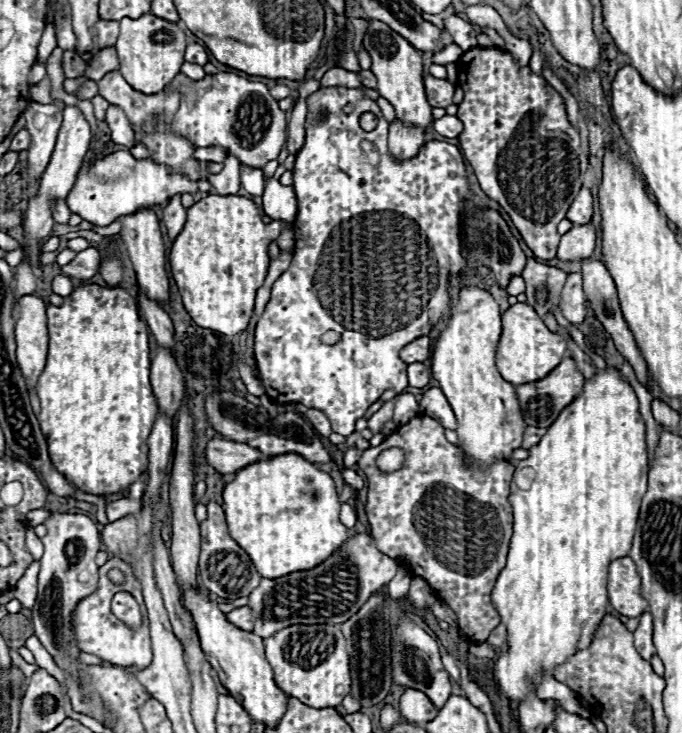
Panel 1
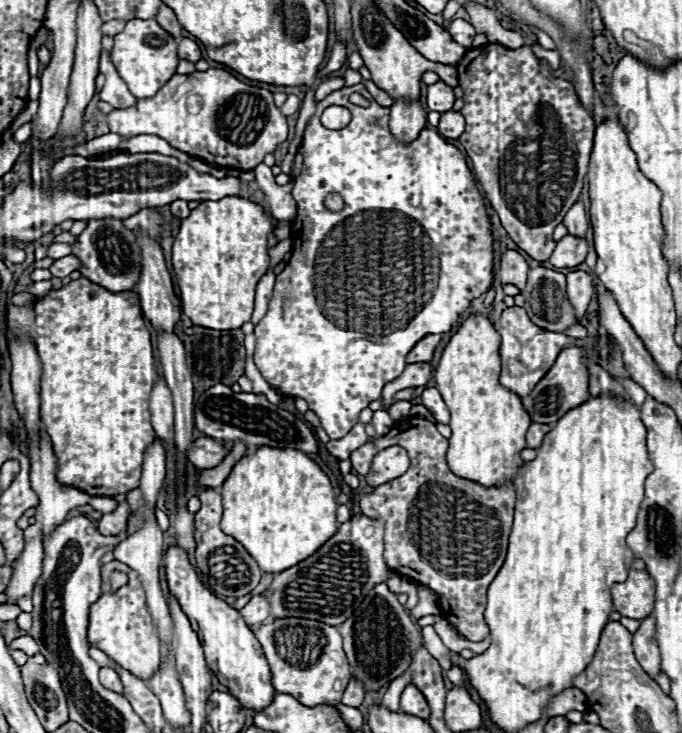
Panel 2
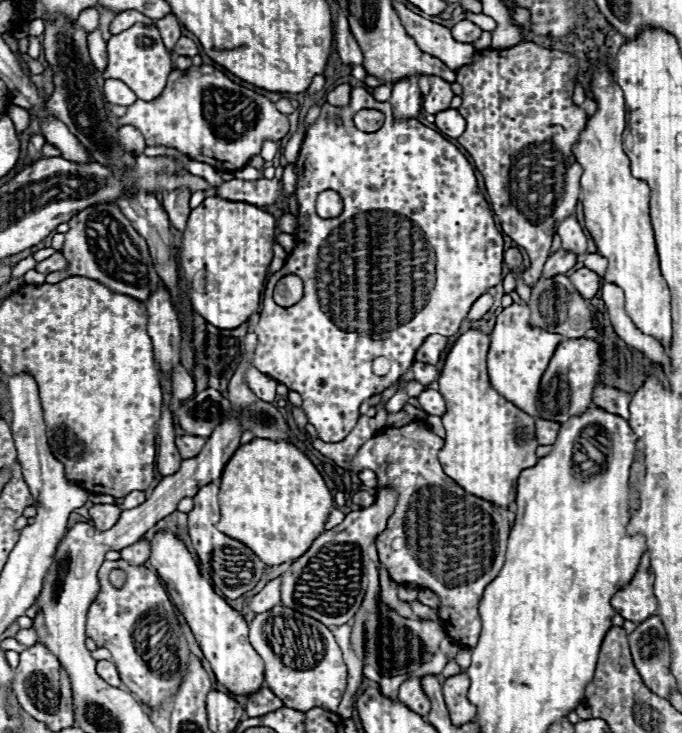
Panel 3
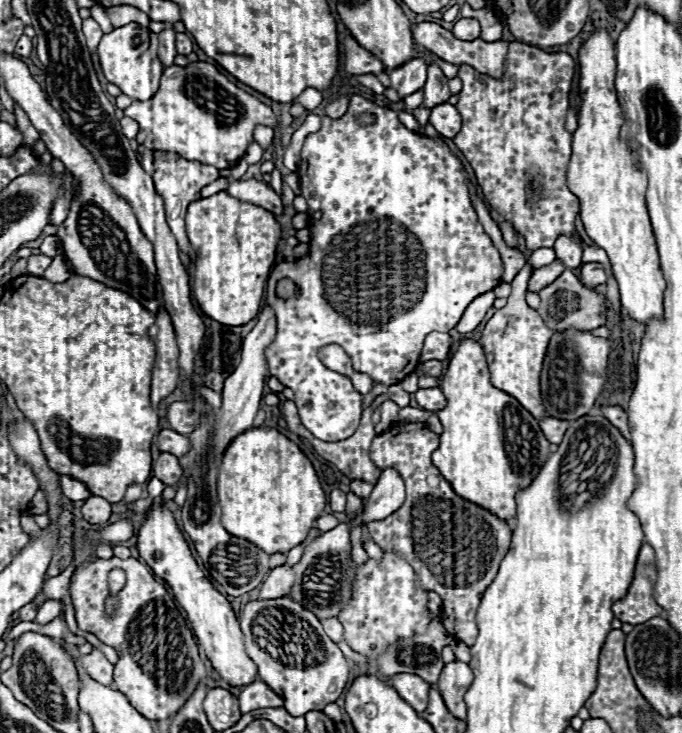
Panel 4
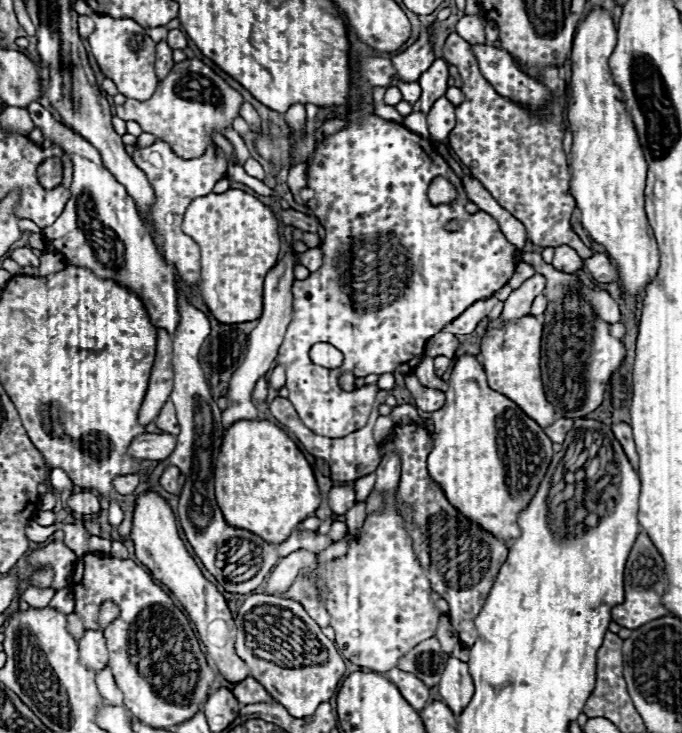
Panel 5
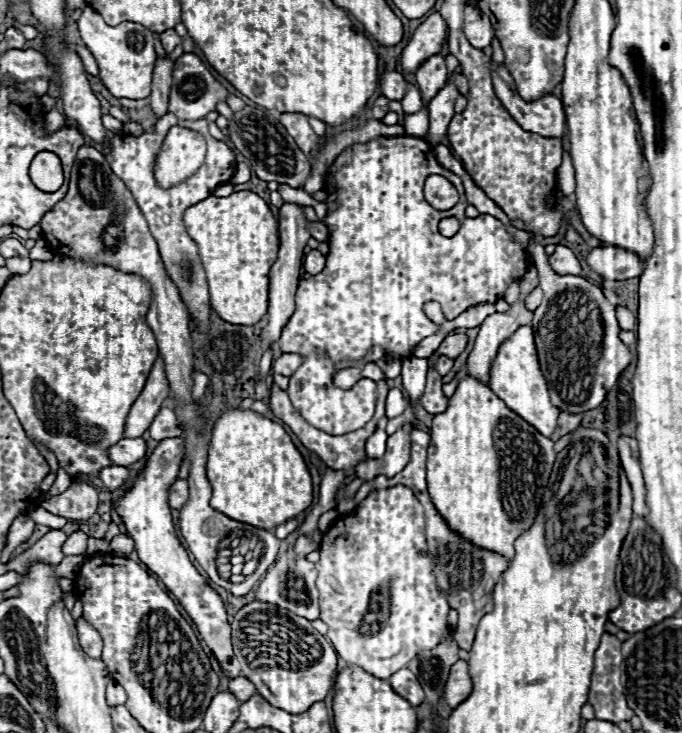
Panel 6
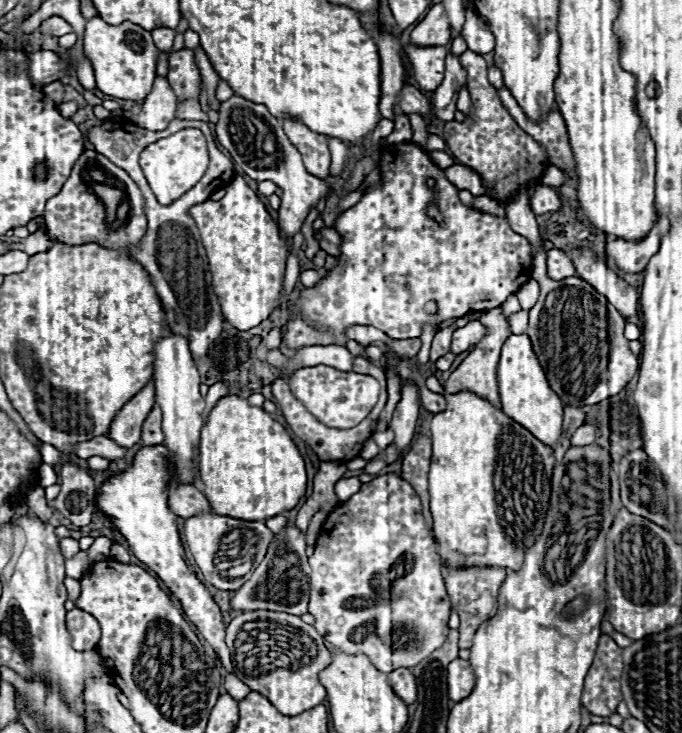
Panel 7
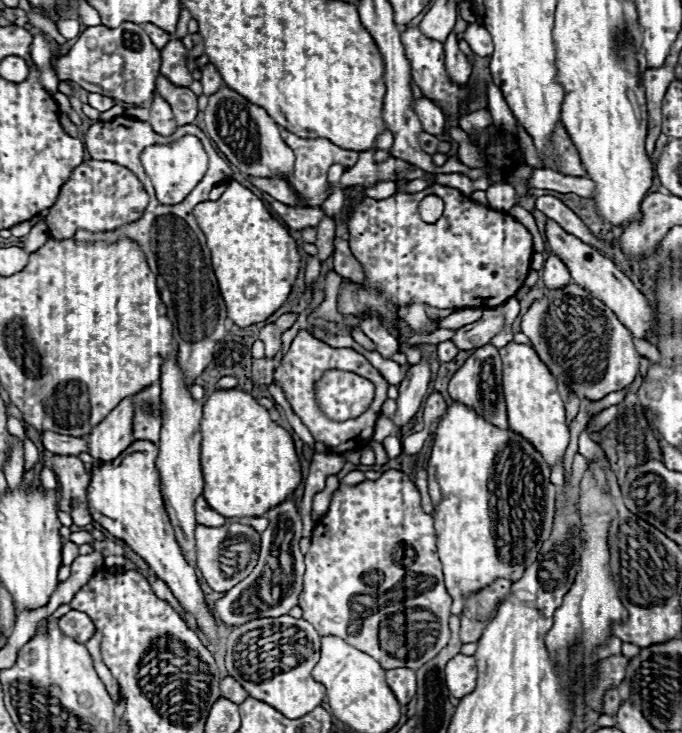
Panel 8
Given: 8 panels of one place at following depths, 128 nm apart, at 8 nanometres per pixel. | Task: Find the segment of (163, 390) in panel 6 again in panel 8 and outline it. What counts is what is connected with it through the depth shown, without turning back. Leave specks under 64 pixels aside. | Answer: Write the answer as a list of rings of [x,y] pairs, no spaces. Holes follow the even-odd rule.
[[[124,398],[88,436],[82,436],[90,446],[90,454],[102,462],[110,462],[116,456],[120,456],[124,452],[124,448],[128,448],[134,442],[132,440],[132,416],[134,416],[132,398]]]

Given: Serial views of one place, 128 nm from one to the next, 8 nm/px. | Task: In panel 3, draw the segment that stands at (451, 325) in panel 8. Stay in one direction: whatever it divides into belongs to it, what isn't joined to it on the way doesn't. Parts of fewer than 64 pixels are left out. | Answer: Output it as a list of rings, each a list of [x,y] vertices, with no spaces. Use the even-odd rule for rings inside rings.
[[[426,388],[426,390],[418,396],[418,402],[420,402],[422,410],[426,410],[426,412],[428,412],[428,414],[432,414],[432,416],[444,416],[444,412],[446,412],[444,398],[440,396],[440,392],[438,392],[438,390]]]

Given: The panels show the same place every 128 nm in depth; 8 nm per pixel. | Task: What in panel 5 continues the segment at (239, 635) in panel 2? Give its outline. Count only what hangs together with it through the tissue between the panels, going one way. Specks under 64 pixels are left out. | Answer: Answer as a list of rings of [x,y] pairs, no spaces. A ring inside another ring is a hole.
[[[144,492],[136,498],[136,510],[134,510],[134,522],[132,522],[132,532],[130,538],[134,540],[136,546],[136,558],[148,566],[152,576],[160,580],[164,586],[172,590],[172,594],[178,598],[178,602],[184,606],[188,612],[190,620],[194,622],[198,636],[202,644],[206,646],[206,652],[212,656],[216,662],[220,674],[228,680],[238,684],[240,680],[246,680],[250,676],[248,666],[240,656],[234,652],[234,642],[236,642],[236,624],[234,618],[228,610],[228,604],[224,596],[218,592],[218,588],[208,582],[194,558],[188,554],[176,526],[176,518],[172,508],[164,498],[160,498],[156,492]]]

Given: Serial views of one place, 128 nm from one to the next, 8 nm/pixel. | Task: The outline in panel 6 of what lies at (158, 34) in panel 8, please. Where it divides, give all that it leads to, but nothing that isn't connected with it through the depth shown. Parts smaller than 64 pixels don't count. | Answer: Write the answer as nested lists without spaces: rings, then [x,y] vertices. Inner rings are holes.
[[[166,30],[166,32],[162,32],[162,34],[160,34],[160,40],[162,40],[164,50],[170,54],[178,44],[182,44],[182,40],[184,40],[184,38],[180,38],[174,30]]]

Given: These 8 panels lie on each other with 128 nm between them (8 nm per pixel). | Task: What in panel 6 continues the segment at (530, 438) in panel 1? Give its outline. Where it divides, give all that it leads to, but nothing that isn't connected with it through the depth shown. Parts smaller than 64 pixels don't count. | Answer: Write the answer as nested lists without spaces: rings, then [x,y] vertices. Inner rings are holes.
[[[562,412],[562,414],[560,414],[560,418],[558,418],[556,432],[552,432],[552,436],[550,436],[550,438],[556,442],[558,438],[562,438],[562,436],[570,434],[572,430],[576,430],[576,428],[580,426],[580,420],[582,420],[582,416],[580,416],[580,414],[566,414],[566,412]]]

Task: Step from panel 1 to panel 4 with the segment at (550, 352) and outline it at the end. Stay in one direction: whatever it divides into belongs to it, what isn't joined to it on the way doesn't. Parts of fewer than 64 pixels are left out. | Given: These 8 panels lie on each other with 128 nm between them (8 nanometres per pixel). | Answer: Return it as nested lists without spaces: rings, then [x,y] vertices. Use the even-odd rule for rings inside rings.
[[[522,42],[508,44],[508,66],[502,78],[480,74],[468,64],[462,64],[458,70],[458,78],[464,84],[456,104],[462,116],[462,130],[454,136],[454,144],[462,150],[466,160],[470,160],[476,182],[490,206],[514,226],[530,252],[544,246],[554,246],[558,236],[576,232],[574,218],[580,206],[578,198],[566,184],[566,166],[570,160],[568,142],[572,140],[572,134],[564,126],[574,74],[576,60],[568,52],[544,52]],[[524,266],[524,270],[520,270],[520,274],[514,278],[508,304],[502,310],[496,310],[496,314],[488,320],[482,332],[480,344],[484,346],[484,352],[486,352],[492,384],[498,390],[516,398],[536,420],[542,420],[544,408],[540,398],[540,370],[548,350],[548,342],[554,332],[544,326],[538,312],[530,308],[524,300],[532,272],[534,272],[532,266]]]

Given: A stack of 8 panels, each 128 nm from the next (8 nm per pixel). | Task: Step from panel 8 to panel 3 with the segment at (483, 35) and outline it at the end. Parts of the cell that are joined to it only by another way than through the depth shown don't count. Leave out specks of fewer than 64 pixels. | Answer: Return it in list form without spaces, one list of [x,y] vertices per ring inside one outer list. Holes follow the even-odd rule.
[[[462,20],[462,22],[458,22],[458,24],[452,26],[452,36],[454,36],[454,40],[458,40],[458,42],[468,42],[468,44],[472,44],[474,40],[478,40],[480,32],[482,32],[482,30],[480,30],[476,24],[468,22],[468,20]]]

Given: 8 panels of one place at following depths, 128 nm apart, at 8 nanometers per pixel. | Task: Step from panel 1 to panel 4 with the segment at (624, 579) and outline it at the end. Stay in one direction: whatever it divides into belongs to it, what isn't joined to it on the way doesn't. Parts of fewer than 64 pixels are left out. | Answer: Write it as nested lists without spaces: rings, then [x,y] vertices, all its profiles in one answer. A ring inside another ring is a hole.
[[[642,544],[634,570],[634,580],[628,588],[628,594],[622,600],[614,602],[612,606],[614,616],[628,624],[642,624],[648,622],[650,618],[660,616],[662,608],[652,598],[654,584],[656,584],[654,552],[648,544]]]

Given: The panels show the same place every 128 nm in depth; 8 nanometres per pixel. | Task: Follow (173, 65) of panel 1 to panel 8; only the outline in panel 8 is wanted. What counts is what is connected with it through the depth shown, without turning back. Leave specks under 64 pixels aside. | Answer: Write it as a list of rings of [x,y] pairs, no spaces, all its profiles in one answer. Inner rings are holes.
[[[122,22],[118,28],[100,24],[86,28],[70,52],[54,60],[52,70],[60,82],[72,80],[88,92],[118,98],[128,104],[142,104],[154,96],[160,72],[160,50],[150,42],[150,36],[138,24]]]

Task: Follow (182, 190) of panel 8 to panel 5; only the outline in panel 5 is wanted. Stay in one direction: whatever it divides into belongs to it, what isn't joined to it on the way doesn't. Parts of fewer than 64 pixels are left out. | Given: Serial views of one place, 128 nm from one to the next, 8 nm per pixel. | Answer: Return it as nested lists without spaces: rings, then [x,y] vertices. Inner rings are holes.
[[[190,58],[174,64],[172,72],[158,84],[156,94],[150,100],[126,100],[124,106],[116,106],[116,116],[138,122],[144,132],[168,142],[180,158],[200,158],[210,146],[214,146],[212,134],[220,134],[224,128],[230,128],[232,120],[240,116],[242,104],[244,98],[238,90],[228,86],[202,60]]]

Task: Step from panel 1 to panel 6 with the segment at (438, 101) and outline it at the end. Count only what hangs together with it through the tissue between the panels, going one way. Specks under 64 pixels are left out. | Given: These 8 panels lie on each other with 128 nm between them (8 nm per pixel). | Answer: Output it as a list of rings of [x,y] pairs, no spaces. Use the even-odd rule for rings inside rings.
[[[440,54],[430,56],[416,70],[416,82],[418,82],[418,88],[422,92],[424,110],[427,109],[427,105],[432,100],[432,96],[436,96],[436,92],[440,92],[440,88],[444,88],[446,80],[448,80],[448,70],[446,70],[444,56],[440,56]],[[425,113],[407,114],[404,128],[407,135],[424,137],[429,127],[429,117]]]

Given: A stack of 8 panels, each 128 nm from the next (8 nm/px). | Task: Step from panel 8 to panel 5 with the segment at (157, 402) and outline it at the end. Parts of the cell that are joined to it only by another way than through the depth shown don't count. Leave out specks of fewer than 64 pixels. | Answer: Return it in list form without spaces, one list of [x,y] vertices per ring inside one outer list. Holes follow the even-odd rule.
[[[166,402],[166,404],[164,404],[164,408],[162,408],[160,416],[156,418],[156,424],[158,424],[158,428],[160,428],[162,432],[178,436],[180,428],[178,428],[178,420],[176,420],[176,410],[174,410],[174,404],[172,404],[172,402]]]

